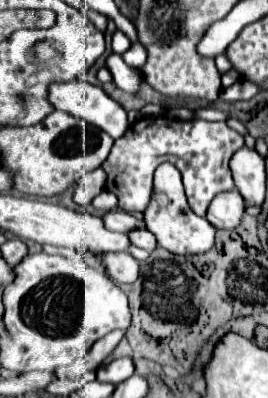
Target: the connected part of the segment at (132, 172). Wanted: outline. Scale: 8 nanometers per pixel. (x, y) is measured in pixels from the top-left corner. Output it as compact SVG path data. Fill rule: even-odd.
M144 116L114 142L108 160L102 164L108 174L106 188L118 196L118 206L122 210L144 212L152 200L154 170L162 162L172 162L182 174L192 212L204 216L214 196L236 188L230 170L230 158L240 148L244 148L244 136L232 130L226 122L180 122L164 116Z

